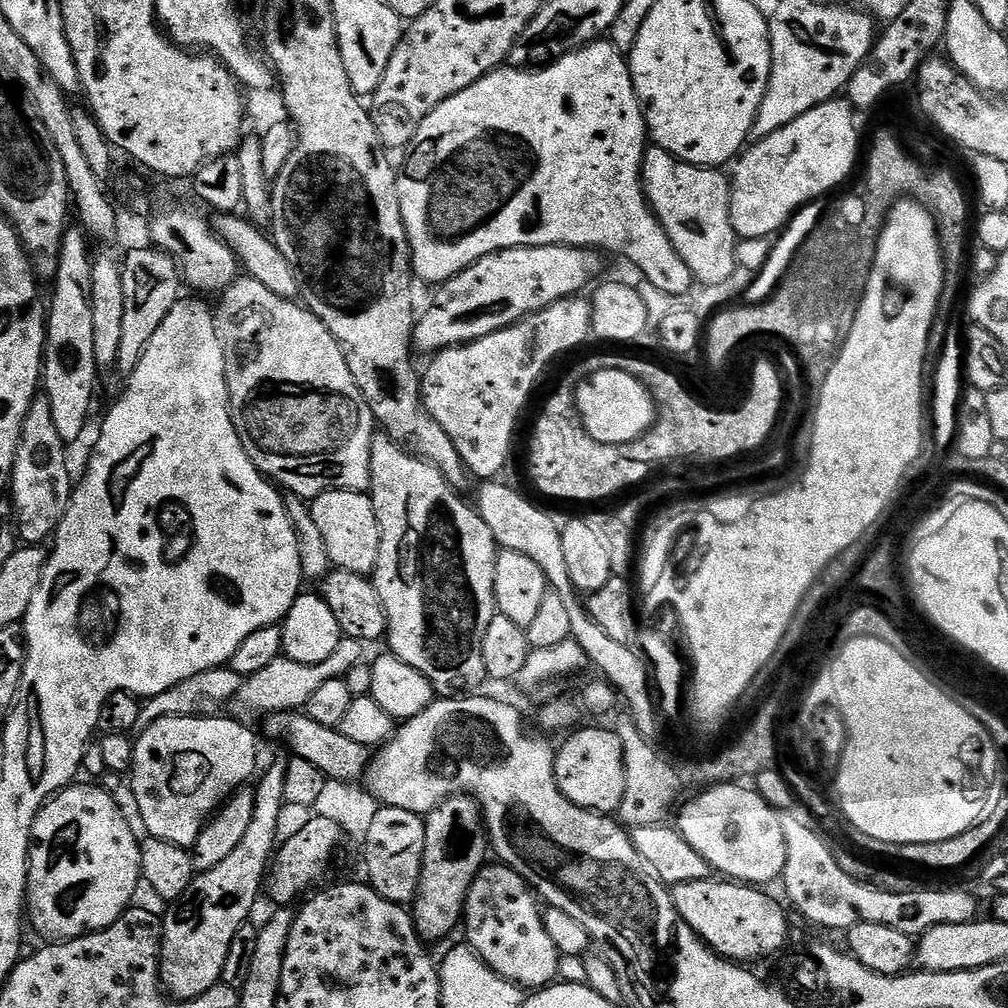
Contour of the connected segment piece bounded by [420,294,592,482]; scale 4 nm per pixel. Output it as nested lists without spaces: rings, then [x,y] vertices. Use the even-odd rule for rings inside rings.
[[[577,294],[567,296],[564,300],[554,302],[550,306],[546,306],[542,310],[538,310],[534,314],[530,314],[526,318],[519,320],[517,324],[511,324],[509,328],[503,328],[497,332],[486,334],[482,338],[478,338],[469,344],[461,344],[454,348],[443,348],[441,352],[435,353],[431,357],[432,360],[428,364],[428,369],[423,369],[422,379],[420,381],[420,393],[424,399],[424,405],[429,414],[434,418],[434,422],[438,422],[438,426],[442,426],[442,430],[446,430],[446,434],[450,434],[450,438],[454,442],[454,446],[458,450],[458,454],[462,458],[465,468],[473,477],[477,476],[477,481],[488,482],[496,476],[508,464],[508,451],[512,448],[512,435],[516,432],[516,423],[520,420],[520,411],[528,404],[528,399],[532,396],[532,391],[536,388],[536,379],[543,374],[548,368],[551,360],[559,358],[563,352],[568,352],[571,348],[576,348],[584,339],[589,339],[592,331],[592,306],[591,303],[583,295]]]

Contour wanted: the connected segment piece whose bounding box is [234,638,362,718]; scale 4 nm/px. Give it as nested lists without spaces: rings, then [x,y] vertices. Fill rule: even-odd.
[[[341,639],[338,650],[334,650],[330,658],[313,664],[294,662],[289,656],[281,654],[274,658],[274,662],[270,662],[270,666],[258,670],[258,674],[244,677],[241,690],[234,699],[234,705],[241,712],[239,715],[267,718],[274,712],[295,712],[303,709],[310,702],[310,694],[315,694],[325,682],[343,678],[354,665],[361,663],[360,648],[362,644],[359,640]]]

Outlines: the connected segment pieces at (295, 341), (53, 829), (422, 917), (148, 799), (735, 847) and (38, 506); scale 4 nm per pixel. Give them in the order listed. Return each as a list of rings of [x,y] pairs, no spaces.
[[[238,278],[229,288],[224,289],[219,300],[220,305],[215,305],[214,315],[216,317],[216,333],[222,342],[222,354],[226,366],[228,407],[232,410],[234,430],[238,434],[246,454],[254,462],[254,466],[285,493],[299,496],[305,502],[311,502],[321,496],[323,492],[333,492],[336,488],[367,493],[372,486],[372,475],[370,474],[372,437],[377,435],[378,425],[376,419],[372,417],[372,411],[366,398],[362,398],[362,394],[350,374],[350,366],[346,366],[344,352],[340,348],[340,343],[334,338],[334,334],[330,334],[328,327],[314,313],[308,311],[303,303],[282,298],[278,294],[274,294],[274,290],[266,290],[266,286],[262,286],[262,282],[251,278]]]
[[[73,783],[71,786],[63,788],[57,792],[43,808],[40,809],[32,822],[32,838],[28,849],[28,891],[26,893],[26,916],[32,919],[32,924],[47,939],[52,942],[63,942],[74,940],[77,936],[86,936],[89,932],[100,932],[104,928],[109,928],[112,923],[120,917],[123,912],[128,911],[133,903],[132,895],[136,892],[136,887],[141,887],[142,873],[140,871],[140,840],[132,833],[132,828],[128,825],[128,820],[124,817],[124,812],[119,808],[117,797],[112,796],[106,789],[97,786],[95,783],[88,784]]]
[[[449,796],[448,799],[437,804],[431,812],[427,813],[424,829],[426,830],[426,846],[422,858],[422,870],[416,887],[416,899],[412,901],[410,911],[416,933],[420,935],[421,940],[431,942],[431,940],[446,939],[455,928],[457,931],[464,915],[464,903],[470,886],[489,859],[487,856],[490,856],[490,841],[480,806],[471,796]]]
[[[215,714],[209,716],[164,716],[162,719],[153,722],[153,724],[144,732],[135,737],[134,758],[132,759],[132,771],[130,773],[130,794],[136,799],[136,812],[140,815],[140,820],[144,823],[144,828],[149,837],[153,840],[165,840],[179,848],[192,849],[196,845],[198,834],[203,830],[204,825],[208,823],[210,817],[227,801],[233,792],[245,787],[249,783],[248,779],[256,772],[256,736],[239,719],[223,720],[223,715]]]
[[[729,782],[717,784],[701,791],[688,805],[681,807],[678,831],[682,838],[690,844],[706,860],[721,877],[732,882],[743,882],[753,886],[768,886],[771,880],[779,881],[786,866],[786,838],[782,834],[780,816],[776,809],[762,799],[751,787],[743,788],[743,783]]]
[[[43,394],[36,395],[30,402],[30,410],[24,419],[24,425],[20,431],[20,445],[14,458],[12,467],[12,478],[10,481],[10,499],[12,510],[16,517],[16,531],[19,539],[28,546],[40,546],[44,539],[51,537],[60,525],[60,519],[64,516],[66,506],[72,497],[74,487],[74,476],[68,469],[68,452],[66,441],[58,434],[54,426],[54,413],[50,410],[50,398]]]

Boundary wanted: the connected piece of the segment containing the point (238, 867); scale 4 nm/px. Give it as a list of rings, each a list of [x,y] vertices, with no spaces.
[[[276,760],[259,777],[260,785],[255,785],[256,809],[250,822],[250,830],[246,830],[246,838],[234,846],[234,851],[218,866],[209,872],[193,875],[190,886],[177,900],[167,905],[168,913],[162,916],[162,935],[160,937],[160,982],[173,1001],[193,1000],[198,994],[206,994],[210,986],[221,983],[222,966],[226,966],[226,954],[230,950],[230,942],[234,942],[234,934],[246,923],[249,923],[252,907],[256,899],[262,896],[266,884],[266,873],[277,847],[276,827],[280,824],[280,808],[285,807],[284,791],[286,790],[286,763]]]

